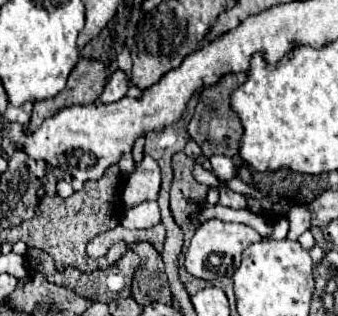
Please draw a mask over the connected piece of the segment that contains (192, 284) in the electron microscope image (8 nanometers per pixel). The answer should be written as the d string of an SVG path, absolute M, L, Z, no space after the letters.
M183 266L179 268L179 278L181 278L181 282L183 282L185 290L187 290L191 296L193 296L197 290L201 290L201 288L207 284L205 280L199 280L199 278L195 278L195 276L189 274L189 272L187 272Z

